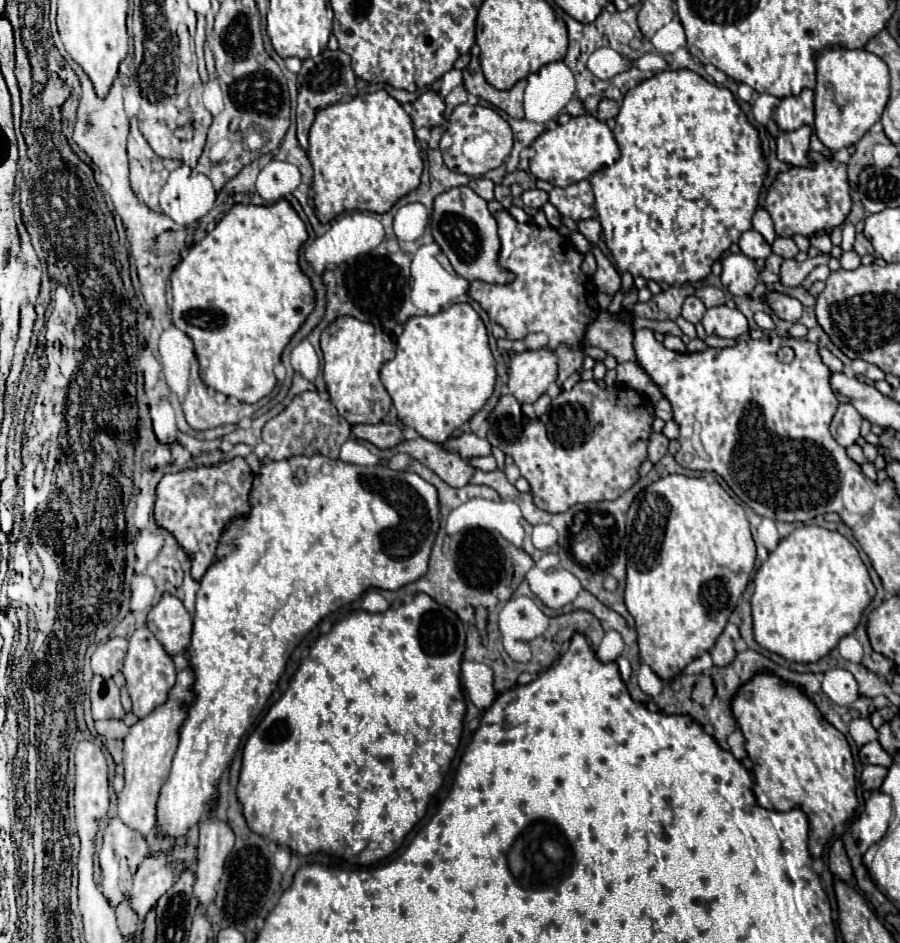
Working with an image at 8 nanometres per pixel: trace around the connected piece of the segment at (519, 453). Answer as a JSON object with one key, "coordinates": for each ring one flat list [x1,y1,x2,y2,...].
{"coordinates":[[580,380,570,392,562,390,538,420,528,420,514,396,500,396,488,416,488,442,514,458,540,510,562,514,574,504,616,500,640,478,640,464,648,458,652,420,650,406,636,390,600,388,594,380]]}

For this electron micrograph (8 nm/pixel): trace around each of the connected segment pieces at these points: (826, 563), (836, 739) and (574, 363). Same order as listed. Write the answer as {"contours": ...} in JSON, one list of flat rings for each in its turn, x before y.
{"contours":[[[800,526,790,536,780,540,778,548,768,554,768,560,756,572,754,594,750,600,754,640,762,648,780,654,786,660,816,662,826,656,844,634,850,634,856,628,874,594,876,588,868,576,868,570,850,540,846,540,840,532,820,526]],[[762,670,742,684,730,708,746,738,746,752,754,762,754,796,758,804,782,812,800,808,810,818,810,854,820,858,834,828,844,824,858,806,848,740,822,716,802,686,786,682,770,670]],[[558,346,554,354,558,358,558,384,562,384,570,374,582,368,582,360,584,360,582,350,570,350,566,346]]]}

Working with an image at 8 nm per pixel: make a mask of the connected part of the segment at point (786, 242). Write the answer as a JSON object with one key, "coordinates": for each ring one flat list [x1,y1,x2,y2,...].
{"coordinates":[[776,236,776,239,772,245,772,251,784,259,793,259,799,252,792,238,780,238]]}

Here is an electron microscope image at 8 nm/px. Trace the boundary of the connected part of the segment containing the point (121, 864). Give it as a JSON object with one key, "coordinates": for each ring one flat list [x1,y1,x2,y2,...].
{"coordinates":[[118,816,108,820,108,826,106,826,104,836,102,836,102,848,100,848,98,860,100,860,100,868,102,868,100,890,102,890,102,894,110,906,116,908,124,900,130,902,130,890,132,890,134,874,140,868,140,864,144,862,144,858,148,856,148,850,150,850,148,842,138,830,126,826]]}

